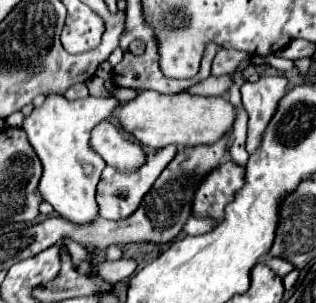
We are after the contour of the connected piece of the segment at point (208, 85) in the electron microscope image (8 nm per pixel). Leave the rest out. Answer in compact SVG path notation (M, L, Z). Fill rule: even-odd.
M228 74L226 76L208 76L206 80L192 86L188 92L196 92L200 96L222 96L230 88L230 84L232 84L232 78Z

